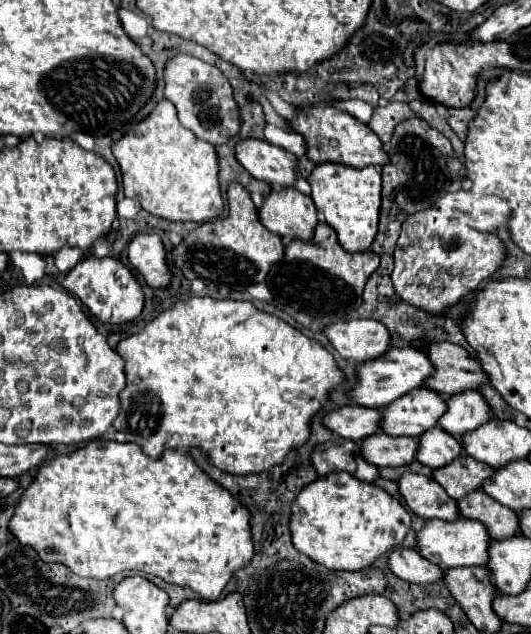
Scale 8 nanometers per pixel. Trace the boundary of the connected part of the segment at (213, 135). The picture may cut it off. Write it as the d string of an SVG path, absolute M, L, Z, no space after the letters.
M174 55L164 65L164 97L174 103L178 119L198 139L212 145L226 143L240 129L238 105L232 97L232 87L224 73L192 55Z

